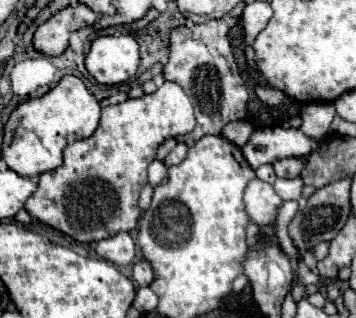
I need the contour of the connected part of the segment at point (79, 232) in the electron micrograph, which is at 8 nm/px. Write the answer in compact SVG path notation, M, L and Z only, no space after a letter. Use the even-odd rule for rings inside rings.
M163 82L157 92L147 94L137 100L125 100L117 106L107 106L101 112L99 128L93 132L91 138L77 140L65 148L65 162L63 166L55 168L53 172L45 172L39 178L37 192L33 192L27 202L25 210L37 218L39 222L71 236L77 242L89 244L111 238L119 232L131 232L137 228L141 210L137 206L139 192L147 184L147 166L157 156L157 148L163 144L165 138L175 138L179 134L187 134L195 128L193 104L187 94L175 82Z

